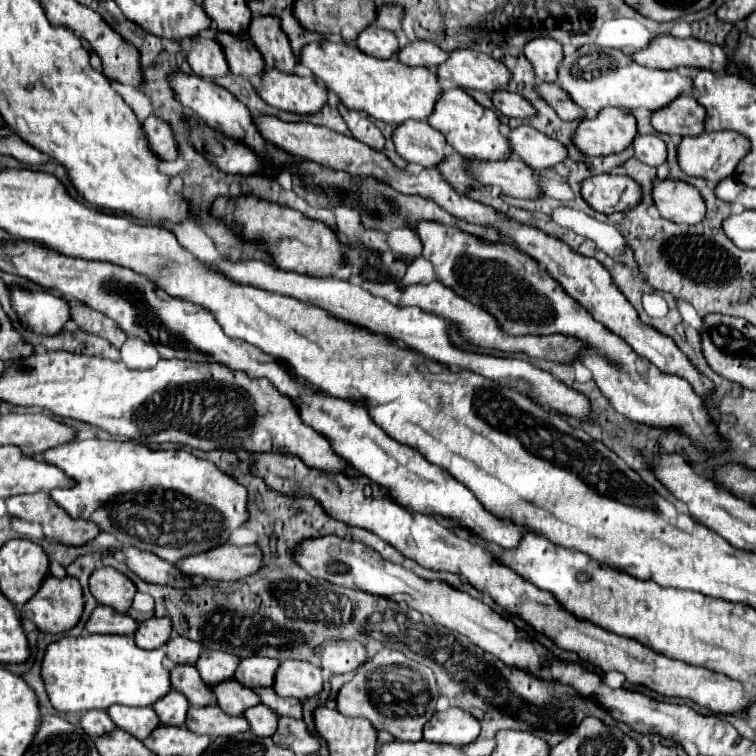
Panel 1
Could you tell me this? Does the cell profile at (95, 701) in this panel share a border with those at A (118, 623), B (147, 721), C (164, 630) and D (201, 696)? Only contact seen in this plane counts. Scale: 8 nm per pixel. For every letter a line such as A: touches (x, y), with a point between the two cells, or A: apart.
A: touches (107, 634)
B: touches (128, 706)
C: touches (142, 647)
D: touches (170, 679)

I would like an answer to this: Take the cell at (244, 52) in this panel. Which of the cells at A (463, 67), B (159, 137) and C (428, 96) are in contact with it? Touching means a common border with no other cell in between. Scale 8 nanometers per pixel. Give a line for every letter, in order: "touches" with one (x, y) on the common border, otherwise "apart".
A: apart
B: apart
C: apart

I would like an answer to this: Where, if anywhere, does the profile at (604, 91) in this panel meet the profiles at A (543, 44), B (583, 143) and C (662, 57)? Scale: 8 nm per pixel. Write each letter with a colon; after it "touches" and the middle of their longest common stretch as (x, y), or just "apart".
A: touches (558, 65)
B: touches (610, 106)
C: touches (649, 67)

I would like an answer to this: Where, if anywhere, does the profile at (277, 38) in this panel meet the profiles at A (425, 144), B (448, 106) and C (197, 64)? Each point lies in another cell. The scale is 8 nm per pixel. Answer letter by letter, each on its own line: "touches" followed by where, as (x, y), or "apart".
A: apart
B: apart
C: apart

